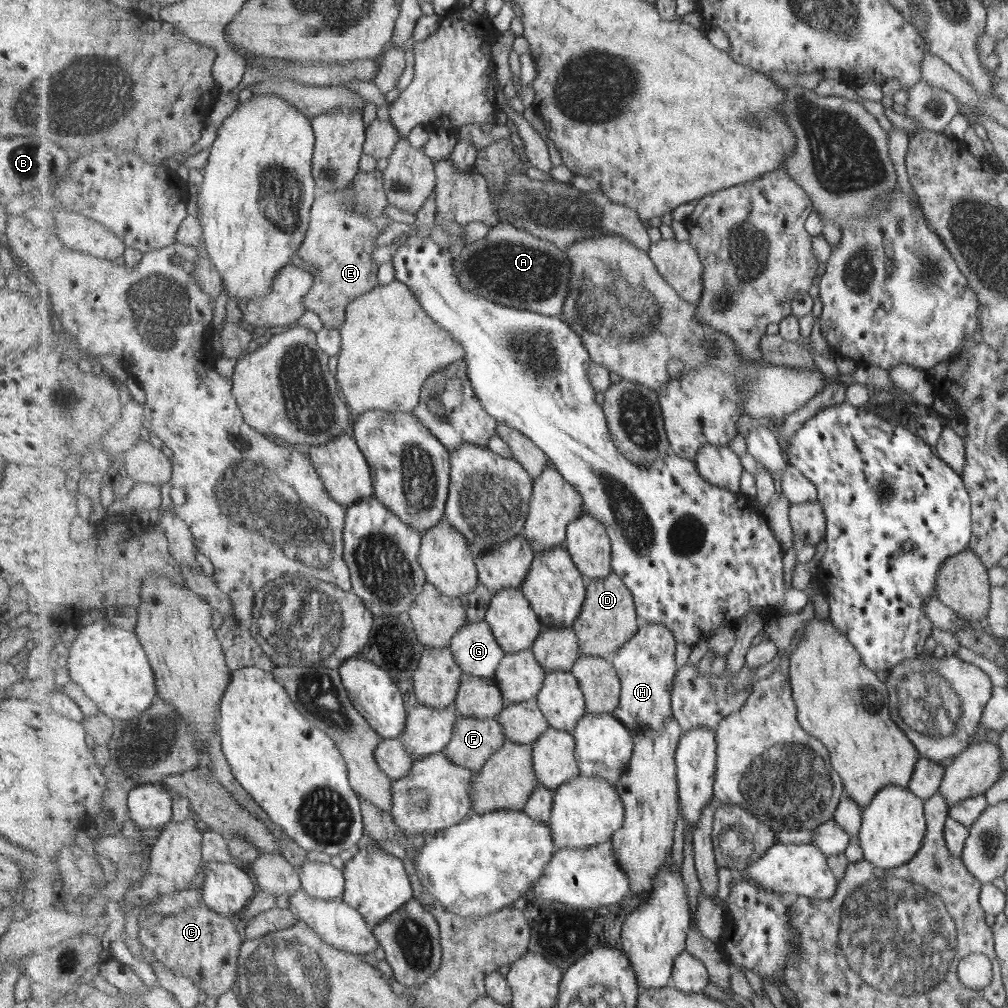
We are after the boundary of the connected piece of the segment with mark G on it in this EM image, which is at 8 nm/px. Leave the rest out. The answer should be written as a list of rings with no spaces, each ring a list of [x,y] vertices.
[[[485,620],[469,622],[455,633],[450,647],[463,673],[494,678],[506,652]]]

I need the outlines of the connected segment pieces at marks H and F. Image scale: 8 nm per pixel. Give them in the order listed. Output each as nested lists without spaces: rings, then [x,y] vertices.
[[[643,623],[637,634],[611,656],[614,667],[621,677],[621,700],[611,715],[619,718],[631,731],[653,727],[663,731],[665,721],[673,717],[673,680],[677,672],[675,664],[677,640],[667,626]]]
[[[459,714],[453,738],[443,753],[453,763],[479,771],[506,741],[503,725],[496,717],[464,717]]]

